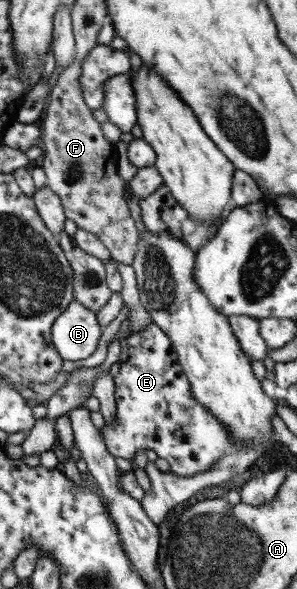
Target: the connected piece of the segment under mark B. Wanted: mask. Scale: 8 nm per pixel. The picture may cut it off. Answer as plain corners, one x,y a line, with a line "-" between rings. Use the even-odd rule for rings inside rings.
75,299
53,324
53,343
65,361
83,361
97,351
103,330
96,312

